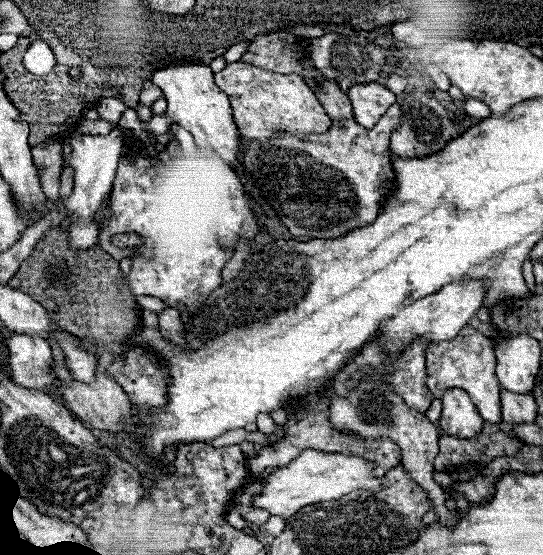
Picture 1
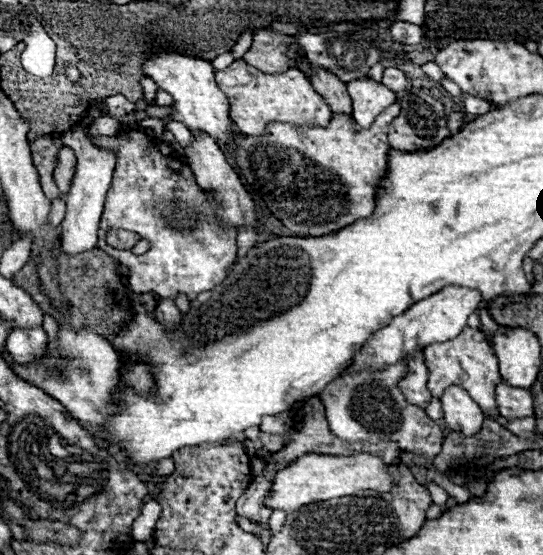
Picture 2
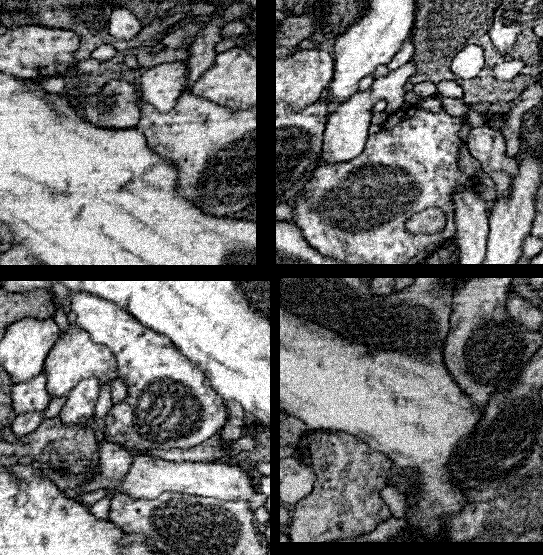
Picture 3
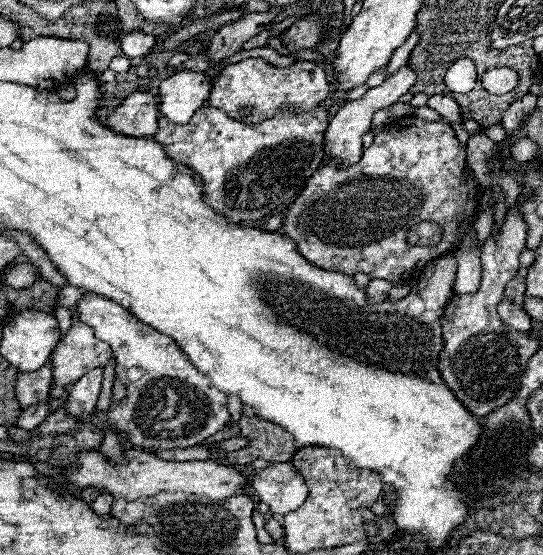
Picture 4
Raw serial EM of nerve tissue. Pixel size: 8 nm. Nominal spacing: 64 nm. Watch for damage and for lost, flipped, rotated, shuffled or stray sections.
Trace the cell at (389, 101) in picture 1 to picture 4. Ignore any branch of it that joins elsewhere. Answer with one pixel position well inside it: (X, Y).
(185, 93)

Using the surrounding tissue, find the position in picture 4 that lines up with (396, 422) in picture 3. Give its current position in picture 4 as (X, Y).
(388, 436)

